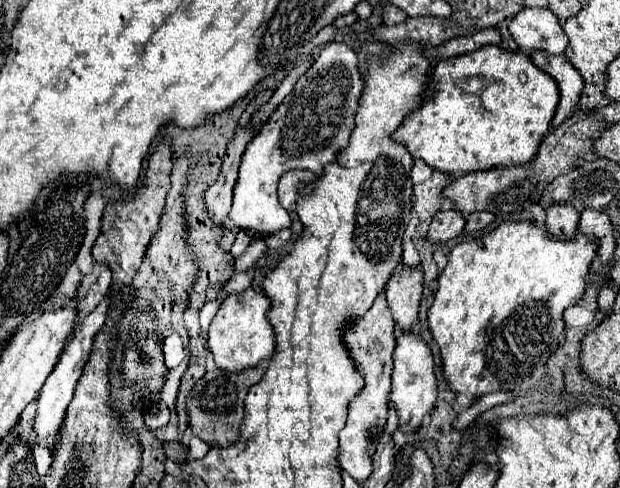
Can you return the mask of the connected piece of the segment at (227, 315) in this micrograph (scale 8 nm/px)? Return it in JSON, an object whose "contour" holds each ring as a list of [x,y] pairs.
{"contour":[[[246,289],[242,293],[228,295],[216,317],[210,323],[208,331],[208,347],[214,355],[214,363],[224,371],[242,371],[246,367],[256,367],[260,361],[270,359],[274,355],[274,327],[270,327],[268,319],[270,299],[254,289]]]}

